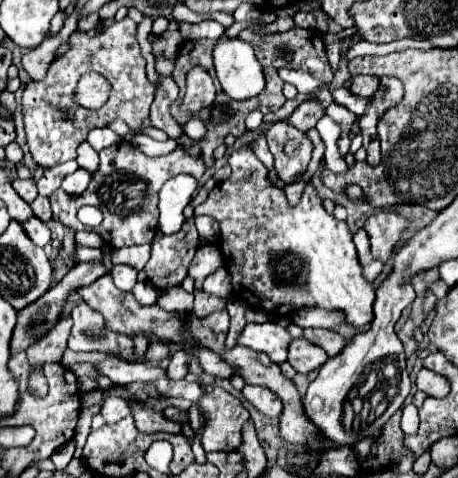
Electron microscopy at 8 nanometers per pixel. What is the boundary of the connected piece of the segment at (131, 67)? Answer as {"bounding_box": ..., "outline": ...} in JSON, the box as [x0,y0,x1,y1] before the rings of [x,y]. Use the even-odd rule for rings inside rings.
{"bounding_box":[23,16,155,168],"outline":[[[129,16],[111,24],[107,30],[97,32],[93,38],[81,30],[75,30],[69,44],[71,50],[53,60],[47,76],[43,80],[31,80],[23,90],[23,116],[29,152],[35,164],[43,168],[53,168],[61,162],[75,160],[75,150],[81,142],[85,142],[89,130],[105,128],[111,120],[121,118],[129,128],[139,128],[149,116],[149,108],[155,98],[155,88],[145,74],[147,62],[141,56],[141,48],[135,38],[135,22]],[[91,70],[105,76],[111,84],[111,96],[99,110],[81,108],[73,100],[77,80],[81,74]]]}

